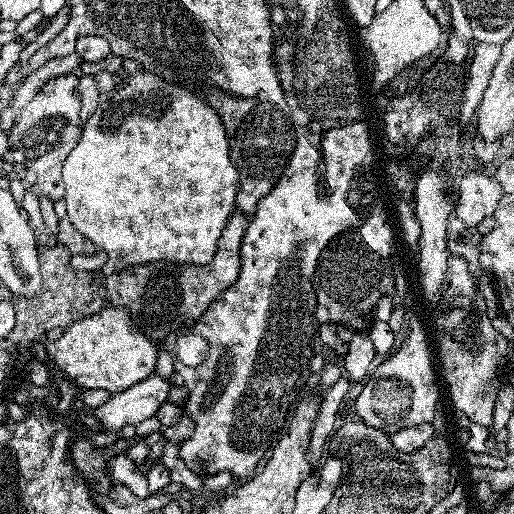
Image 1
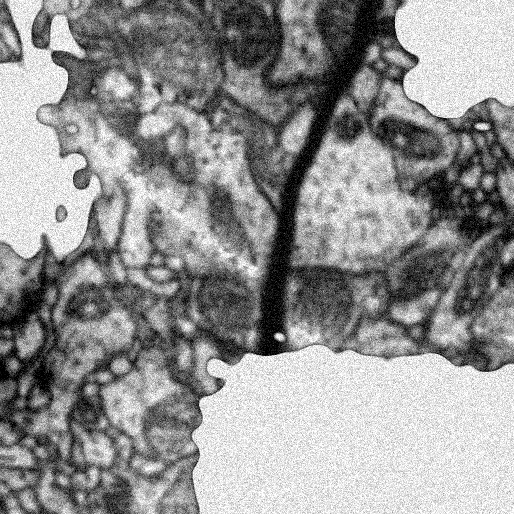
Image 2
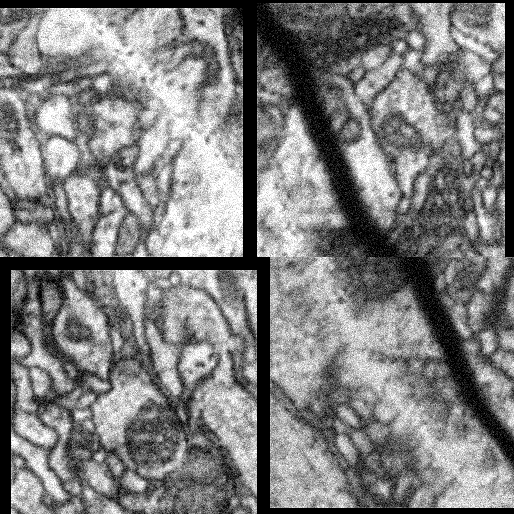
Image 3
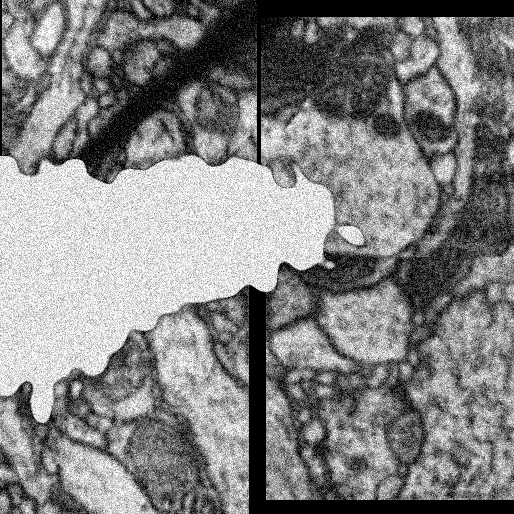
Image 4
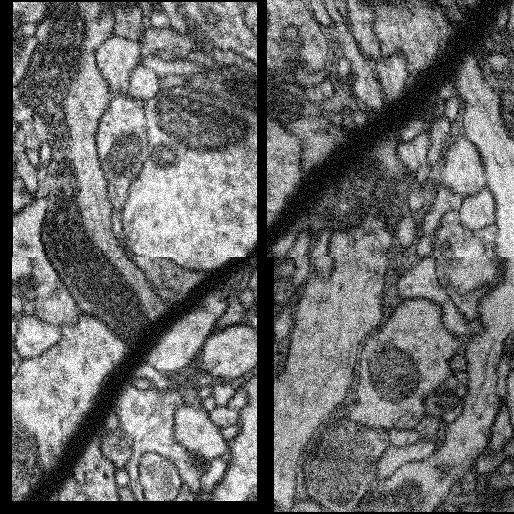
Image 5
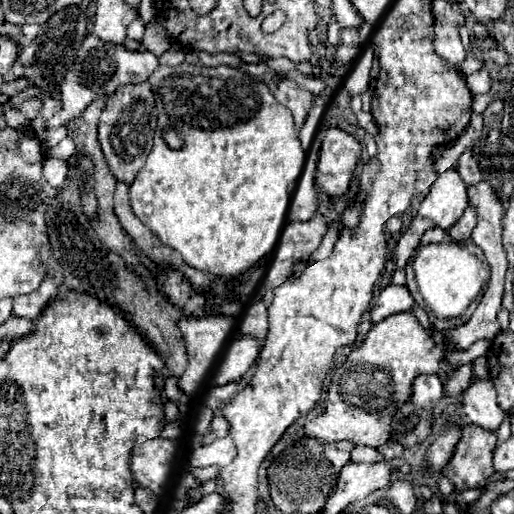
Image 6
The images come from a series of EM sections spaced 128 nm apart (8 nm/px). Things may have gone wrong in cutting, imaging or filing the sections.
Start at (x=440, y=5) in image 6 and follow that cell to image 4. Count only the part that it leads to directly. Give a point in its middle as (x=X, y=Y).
(x=62, y=147)

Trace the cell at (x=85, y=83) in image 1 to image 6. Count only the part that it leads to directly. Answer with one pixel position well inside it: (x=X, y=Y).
(x=112, y=16)

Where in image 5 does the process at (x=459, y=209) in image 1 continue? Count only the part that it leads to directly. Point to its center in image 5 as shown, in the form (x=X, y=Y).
(x=477, y=212)

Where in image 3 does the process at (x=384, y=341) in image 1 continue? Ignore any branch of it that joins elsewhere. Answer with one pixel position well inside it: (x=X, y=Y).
(x=129, y=283)

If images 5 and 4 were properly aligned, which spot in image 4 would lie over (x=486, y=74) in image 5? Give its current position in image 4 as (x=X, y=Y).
(x=17, y=125)

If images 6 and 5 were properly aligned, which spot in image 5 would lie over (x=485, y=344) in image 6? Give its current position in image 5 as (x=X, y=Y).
(x=512, y=326)

